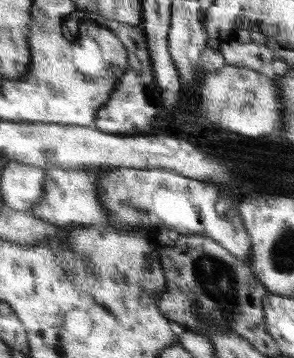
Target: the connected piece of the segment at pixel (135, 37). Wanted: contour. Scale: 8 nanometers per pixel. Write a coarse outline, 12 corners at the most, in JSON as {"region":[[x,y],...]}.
{"region":[[106,20],[129,68],[96,126],[115,135],[152,128],[160,90],[143,27]]}

